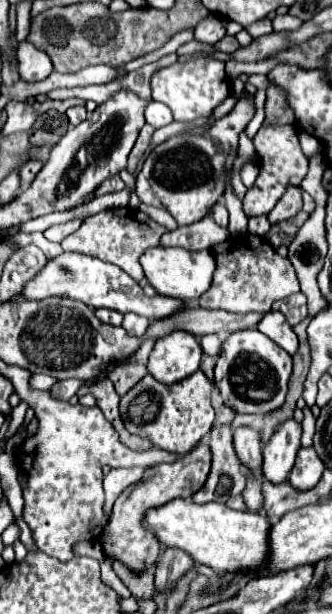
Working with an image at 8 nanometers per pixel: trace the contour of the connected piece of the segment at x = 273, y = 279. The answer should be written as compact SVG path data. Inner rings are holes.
M252 233L230 235L224 243L212 247L216 271L210 289L198 299L204 309L224 309L236 313L268 313L272 303L300 291L296 271L286 257L280 257L264 237Z

